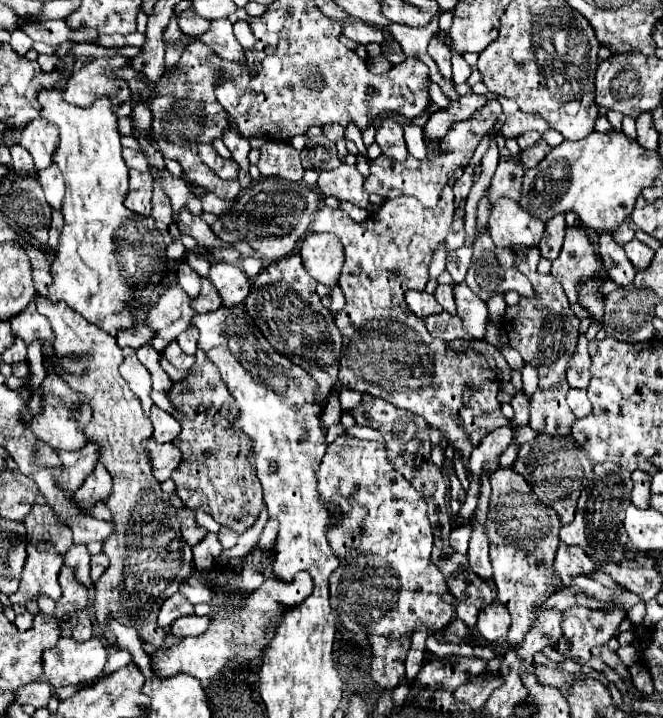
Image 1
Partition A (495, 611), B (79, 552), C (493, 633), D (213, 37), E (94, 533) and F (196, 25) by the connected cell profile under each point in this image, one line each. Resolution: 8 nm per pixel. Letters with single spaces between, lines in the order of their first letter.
A C
B
D
E
F

